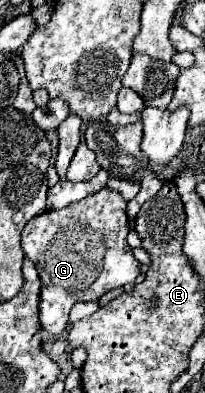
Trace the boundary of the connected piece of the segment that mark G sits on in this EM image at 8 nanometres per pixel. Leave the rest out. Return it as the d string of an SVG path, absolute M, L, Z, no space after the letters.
M109 188L61 210L47 210L25 224L21 246L41 276L39 320L47 332L61 334L69 326L69 312L75 302L97 302L105 292L135 282L139 262L127 244L127 234L127 202Z

